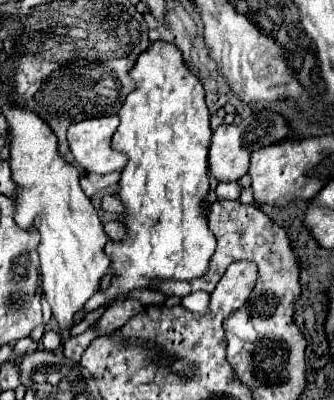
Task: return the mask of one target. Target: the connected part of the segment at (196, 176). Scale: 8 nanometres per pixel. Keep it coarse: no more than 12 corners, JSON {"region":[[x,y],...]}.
{"region":[[154,43],[112,149],[128,157],[112,283],[86,311],[208,271],[204,87]]}

